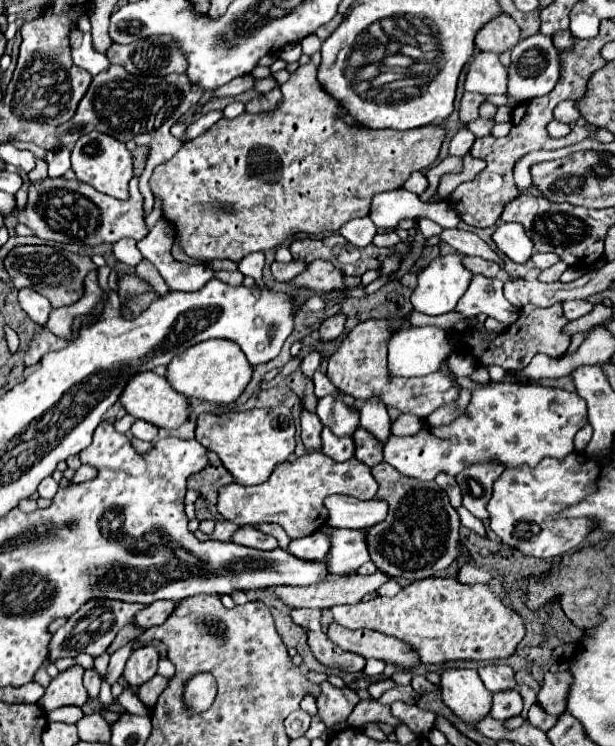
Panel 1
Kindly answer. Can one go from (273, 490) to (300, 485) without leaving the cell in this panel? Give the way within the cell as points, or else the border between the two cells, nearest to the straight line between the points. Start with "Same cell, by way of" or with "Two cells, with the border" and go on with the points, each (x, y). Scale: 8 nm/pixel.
Same cell, by way of (292, 497)

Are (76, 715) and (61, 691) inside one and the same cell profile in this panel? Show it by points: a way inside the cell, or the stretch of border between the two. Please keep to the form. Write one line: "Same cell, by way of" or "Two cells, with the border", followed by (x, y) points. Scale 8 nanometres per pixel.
Two cells, with the border (47, 714), (50, 711), (54, 711), (54, 709), (59, 709), (60, 707), (65, 707), (68, 705), (75, 705), (76, 707), (82, 708)

